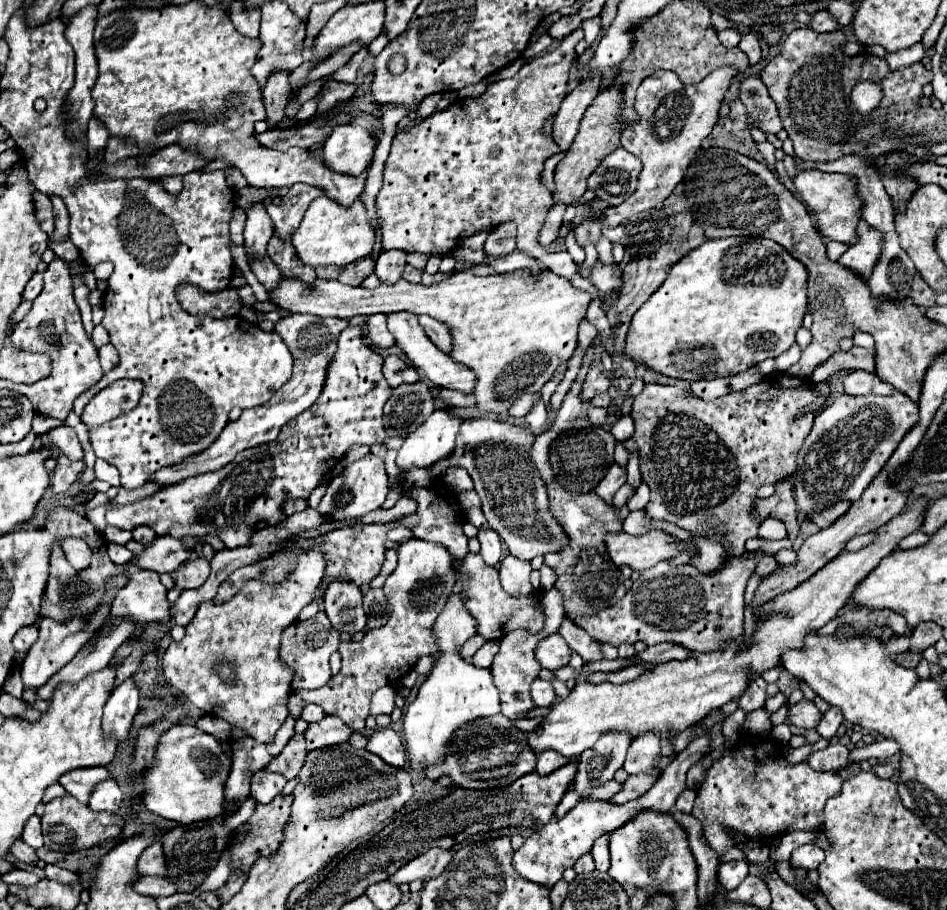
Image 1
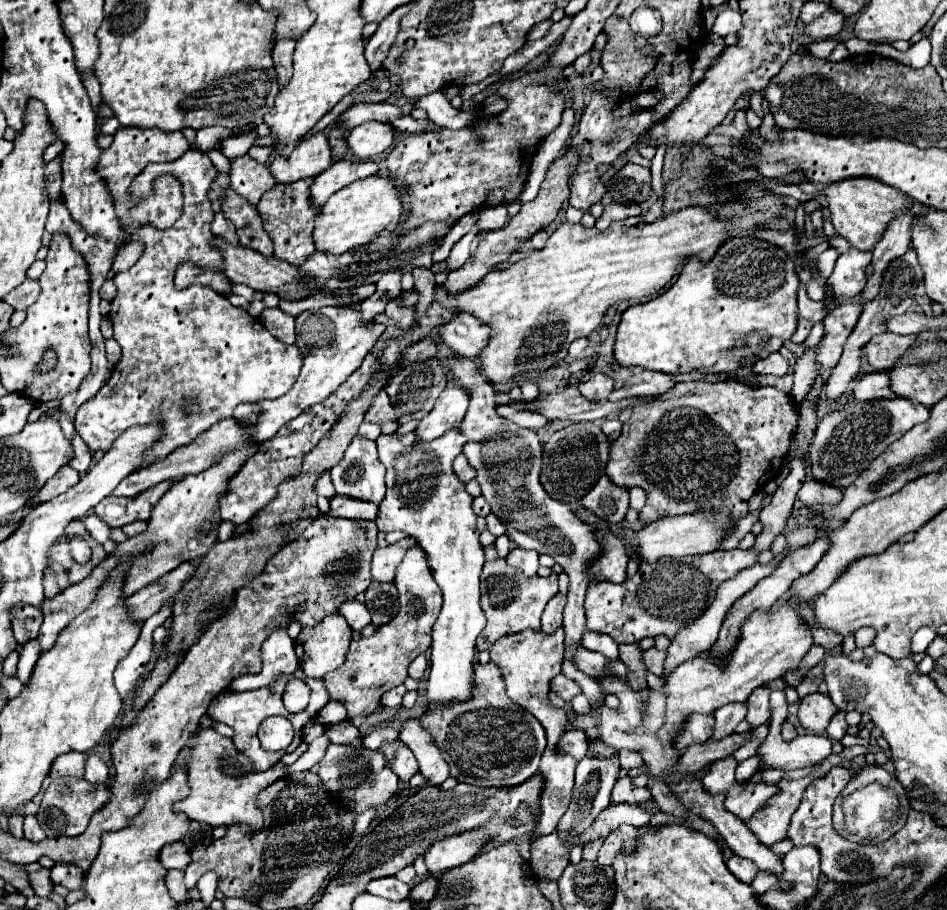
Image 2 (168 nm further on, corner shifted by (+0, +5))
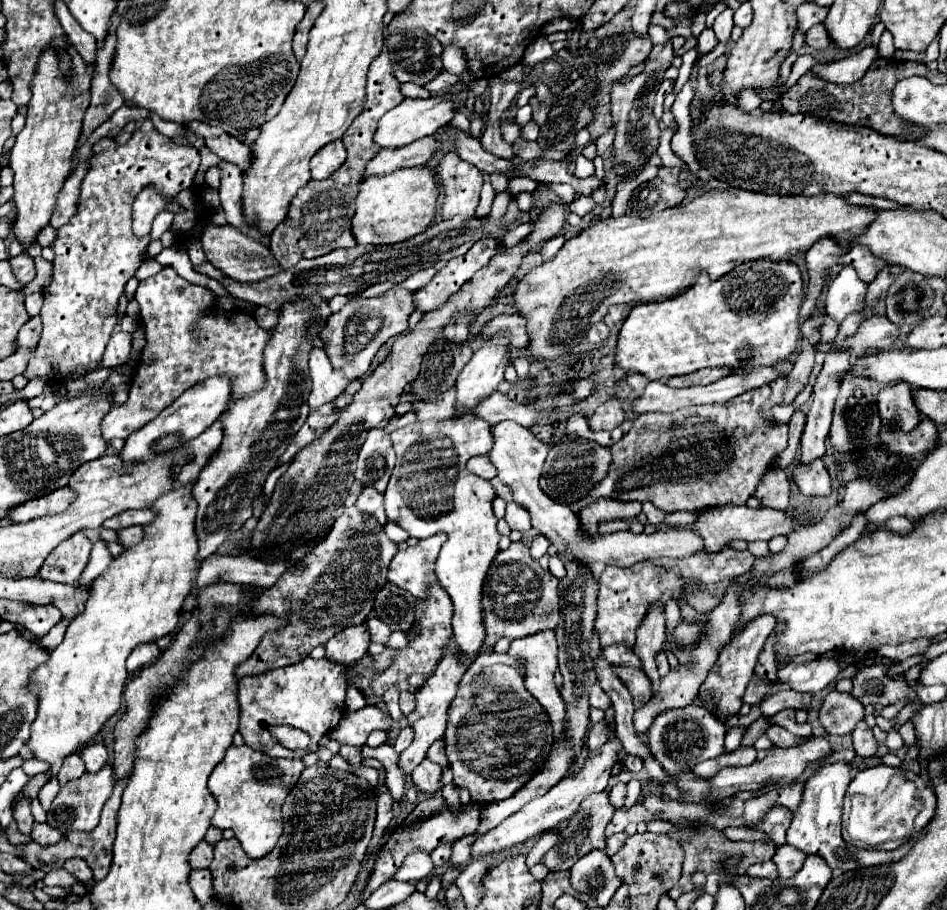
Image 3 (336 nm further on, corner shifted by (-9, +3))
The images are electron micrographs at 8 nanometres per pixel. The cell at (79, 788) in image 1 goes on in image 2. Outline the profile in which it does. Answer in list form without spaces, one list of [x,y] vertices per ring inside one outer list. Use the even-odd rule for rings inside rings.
[[[68,753],[68,755],[60,755],[50,769],[50,777],[82,777],[84,775],[84,763],[86,763],[84,753]]]

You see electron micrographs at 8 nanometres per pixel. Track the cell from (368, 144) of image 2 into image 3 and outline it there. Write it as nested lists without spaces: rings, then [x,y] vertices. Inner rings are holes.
[[[433,95],[429,99],[403,99],[397,107],[393,107],[391,111],[387,111],[381,121],[379,121],[379,129],[375,133],[375,143],[381,147],[403,147],[413,143],[415,139],[433,135],[441,129],[445,129],[453,115],[457,111],[457,103],[453,101],[451,95]]]

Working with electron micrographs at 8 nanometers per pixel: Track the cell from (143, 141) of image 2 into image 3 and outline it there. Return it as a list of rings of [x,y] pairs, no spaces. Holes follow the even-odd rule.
[[[145,119],[143,127],[133,133],[131,141],[115,143],[115,139],[99,139],[93,145],[93,157],[87,161],[89,169],[81,183],[81,193],[77,201],[77,213],[71,217],[67,225],[57,231],[57,239],[53,241],[55,251],[55,267],[53,267],[53,281],[43,291],[45,305],[41,309],[43,319],[43,333],[37,345],[35,355],[31,357],[25,377],[45,377],[49,381],[55,379],[55,373],[75,373],[79,367],[83,369],[97,369],[105,345],[119,321],[117,305],[119,297],[125,289],[125,283],[135,275],[141,267],[143,257],[147,253],[149,237],[137,237],[131,229],[131,207],[135,197],[141,189],[153,185],[163,199],[173,201],[183,189],[193,185],[195,173],[199,171],[199,151],[193,147],[177,145],[169,137],[161,135],[151,119]]]

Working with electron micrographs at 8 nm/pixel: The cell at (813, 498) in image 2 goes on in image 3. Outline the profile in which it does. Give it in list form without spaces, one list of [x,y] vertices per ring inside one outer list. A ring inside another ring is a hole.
[[[821,459],[811,461],[807,467],[801,461],[791,471],[793,481],[797,483],[803,495],[829,495],[831,493],[831,477]]]

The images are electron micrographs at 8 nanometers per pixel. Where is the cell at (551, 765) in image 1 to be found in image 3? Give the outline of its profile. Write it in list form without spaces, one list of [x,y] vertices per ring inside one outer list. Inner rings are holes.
[[[605,721],[593,725],[587,733],[587,747],[589,749],[601,747],[605,741],[609,741],[609,733],[613,733],[613,729],[609,729],[609,725],[605,725]]]

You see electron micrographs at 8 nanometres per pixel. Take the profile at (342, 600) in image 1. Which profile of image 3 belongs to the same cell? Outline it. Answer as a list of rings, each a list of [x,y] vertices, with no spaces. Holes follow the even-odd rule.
[[[369,619],[369,621],[367,621],[367,627],[371,629],[371,641],[381,643],[381,645],[387,645],[389,635],[393,633],[393,631],[389,631],[389,625],[385,625],[385,623],[379,621],[379,619]]]

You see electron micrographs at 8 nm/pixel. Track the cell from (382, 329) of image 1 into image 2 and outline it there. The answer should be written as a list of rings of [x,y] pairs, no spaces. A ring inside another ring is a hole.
[[[388,303],[384,309],[384,315],[388,315],[398,329],[410,329],[414,321],[414,309],[412,307],[400,307],[398,303]]]

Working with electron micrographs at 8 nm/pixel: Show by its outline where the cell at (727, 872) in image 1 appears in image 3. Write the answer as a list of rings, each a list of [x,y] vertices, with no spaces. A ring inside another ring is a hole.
[[[763,861],[755,863],[747,869],[749,877],[767,877],[767,879],[777,879],[777,865],[773,861]]]

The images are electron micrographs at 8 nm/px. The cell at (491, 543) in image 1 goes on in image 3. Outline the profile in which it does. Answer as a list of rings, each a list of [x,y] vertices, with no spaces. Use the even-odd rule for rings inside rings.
[[[515,501],[507,503],[505,521],[509,523],[511,529],[517,529],[517,531],[529,531],[529,529],[531,529],[531,523],[529,523],[529,511],[527,511],[523,505],[517,505]]]

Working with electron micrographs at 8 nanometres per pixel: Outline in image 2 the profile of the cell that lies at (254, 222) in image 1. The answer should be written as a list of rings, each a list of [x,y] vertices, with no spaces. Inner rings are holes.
[[[246,155],[232,159],[230,179],[232,179],[230,187],[238,195],[244,195],[244,199],[248,199],[248,203],[252,203],[254,207],[258,205],[262,195],[276,185],[270,171]]]

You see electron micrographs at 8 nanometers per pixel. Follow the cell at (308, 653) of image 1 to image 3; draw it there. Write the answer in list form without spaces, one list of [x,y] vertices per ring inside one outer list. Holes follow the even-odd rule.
[[[367,625],[347,627],[337,637],[329,639],[327,643],[327,659],[341,663],[341,665],[353,665],[363,655],[367,655],[367,647],[371,643],[371,635]]]

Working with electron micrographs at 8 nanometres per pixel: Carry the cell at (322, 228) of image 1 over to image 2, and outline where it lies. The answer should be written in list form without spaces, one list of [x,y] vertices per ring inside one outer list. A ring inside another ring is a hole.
[[[372,175],[336,191],[328,199],[328,203],[324,203],[324,207],[316,215],[316,229],[312,231],[312,241],[318,251],[340,255],[372,241],[378,235],[392,233],[398,227],[400,213],[402,205],[396,187],[388,179]]]

